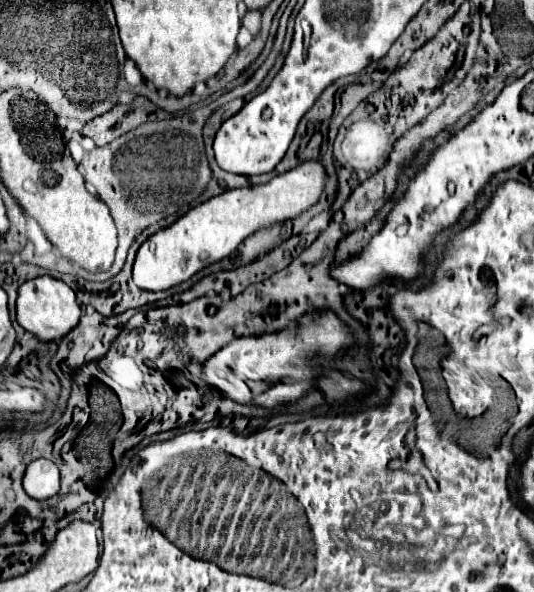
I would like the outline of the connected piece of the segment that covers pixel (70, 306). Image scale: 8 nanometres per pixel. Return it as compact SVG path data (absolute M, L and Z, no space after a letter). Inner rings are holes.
M49 275L43 277L35 277L25 281L19 287L19 297L17 297L17 323L37 335L41 341L57 341L63 337L63 333L69 333L69 329L73 329L73 325L77 325L79 317L81 317L81 309L77 305L75 293L73 289Z

